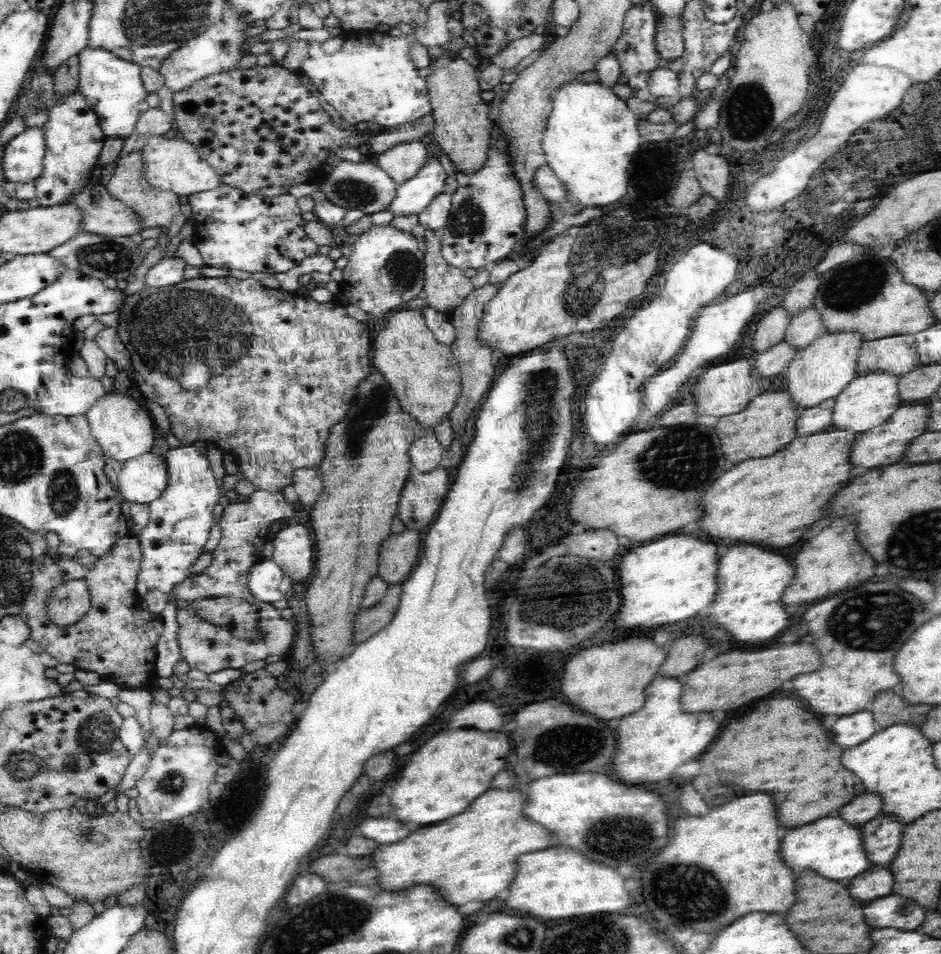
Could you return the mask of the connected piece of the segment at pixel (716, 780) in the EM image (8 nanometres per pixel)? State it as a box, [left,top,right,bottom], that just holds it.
[694,698,865,829]

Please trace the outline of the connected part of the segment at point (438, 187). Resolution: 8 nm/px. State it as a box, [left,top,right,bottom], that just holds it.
[388,155,448,217]

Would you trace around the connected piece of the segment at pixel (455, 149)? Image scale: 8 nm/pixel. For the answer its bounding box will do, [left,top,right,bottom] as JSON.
[424,56,496,171]

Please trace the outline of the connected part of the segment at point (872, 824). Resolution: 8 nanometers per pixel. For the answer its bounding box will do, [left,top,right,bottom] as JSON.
[861,814,904,866]

